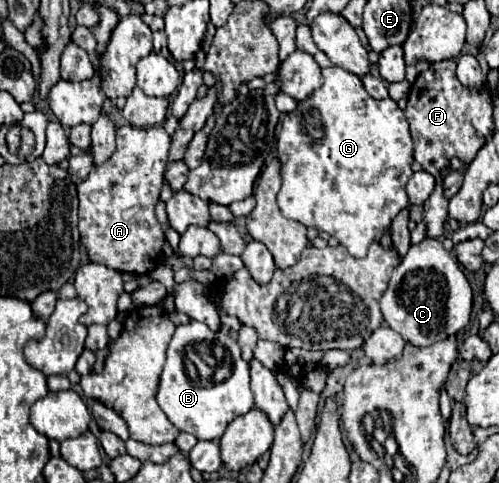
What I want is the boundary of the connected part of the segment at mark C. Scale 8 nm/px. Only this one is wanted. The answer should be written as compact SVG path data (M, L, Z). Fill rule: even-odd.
M423 239L393 269L389 287L381 297L381 313L389 327L407 343L425 347L445 339L449 333L459 333L469 323L471 285L457 261L437 239Z

